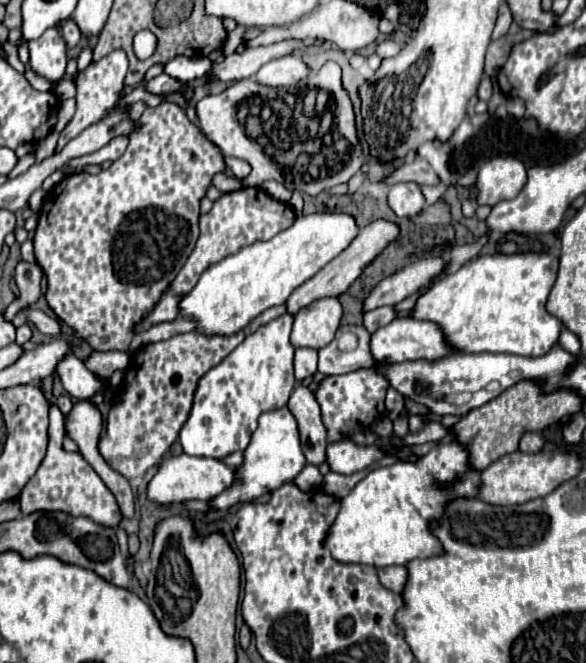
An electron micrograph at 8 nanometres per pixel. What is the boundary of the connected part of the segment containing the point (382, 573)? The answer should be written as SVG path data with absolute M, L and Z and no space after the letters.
M392 565L392 567L386 567L386 569L378 569L378 577L380 577L380 583L394 591L394 593L402 593L402 589L406 587L406 567L398 567L398 565Z

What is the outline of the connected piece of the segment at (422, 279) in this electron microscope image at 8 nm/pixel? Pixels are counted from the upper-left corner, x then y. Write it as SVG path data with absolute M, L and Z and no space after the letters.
M430 257L414 261L402 269L398 269L394 275L380 281L364 299L362 313L374 311L384 305L398 305L406 297L414 295L420 287L428 285L440 271L444 269L444 259Z

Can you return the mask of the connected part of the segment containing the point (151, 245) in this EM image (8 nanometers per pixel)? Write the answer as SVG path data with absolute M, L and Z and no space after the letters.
M164 101L158 107L148 107L138 123L140 127L130 135L126 153L108 169L100 171L100 175L66 175L48 191L34 235L34 257L48 279L48 305L58 319L68 323L96 351L128 352L134 323L152 309L194 249L200 199L214 173L224 171L220 149L190 123L178 105Z

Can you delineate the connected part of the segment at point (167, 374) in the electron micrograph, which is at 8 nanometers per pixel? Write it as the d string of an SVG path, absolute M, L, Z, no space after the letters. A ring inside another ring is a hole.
M244 331L230 337L182 333L140 347L124 371L122 385L116 389L116 397L106 417L106 435L98 443L106 463L126 479L136 479L158 465L162 455L178 439L186 417L190 417L190 405L194 403L194 389L198 387L200 377L222 363L242 341ZM176 405L182 407L178 415L174 413Z

